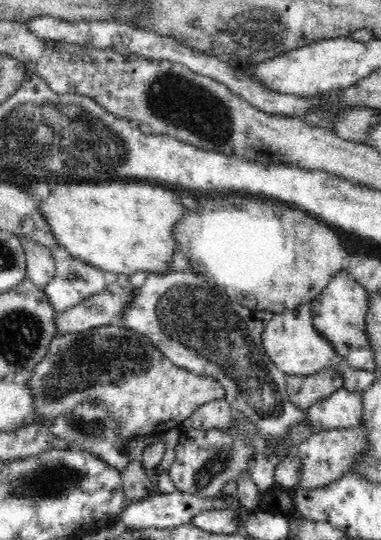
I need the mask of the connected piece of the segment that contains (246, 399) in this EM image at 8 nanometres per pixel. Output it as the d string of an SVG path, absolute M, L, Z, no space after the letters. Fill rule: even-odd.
M177 252L177 253L176 253L176 254L174 254L174 256L172 256L172 260L170 260L170 264L168 264L168 270L172 270L172 271L169 271L169 272L166 272L166 274L154 274L154 273L152 273L152 274L149 274L149 272L136 272L136 274L135 274L135 275L134 275L134 276L132 276L132 275L131 275L131 276L128 276L128 277L127 277L127 278L126 278L126 276L125 276L125 274L114 274L114 273L112 273L112 272L105 272L105 274L106 274L106 290L104 290L104 292L102 292L102 294L96 294L96 296L88 296L88 298L86 298L86 300L84 300L84 302L80 302L80 304L77 304L77 305L76 305L76 306L73 306L73 307L72 307L72 308L69 308L69 309L68 309L68 310L65 310L65 311L58 311L58 312L57 312L57 313L56 313L56 329L58 329L58 333L57 333L57 335L66 335L66 334L71 334L71 333L80 333L80 332L85 332L85 331L88 331L88 330L91 330L91 329L94 329L94 328L97 328L97 327L98 327L98 326L116 326L116 327L123 327L123 328L124 328L124 329L126 329L126 330L132 330L132 331L134 331L134 333L140 333L140 335L142 335L142 336L144 336L144 337L148 337L148 339L150 339L150 342L152 342L152 345L154 345L154 347L156 347L156 349L158 349L158 350L160 350L160 353L162 353L162 354L164 354L164 357L166 357L166 358L168 358L168 359L169 359L169 360L170 360L170 361L171 361L171 362L172 362L172 363L174 363L174 365L176 365L176 366L178 366L178 367L179 367L179 368L182 368L182 369L186 369L186 370L189 370L189 371L190 371L190 372L193 372L193 373L196 373L196 374L199 374L199 375L206 375L206 376L209 376L209 377L212 377L212 378L214 378L214 379L216 379L216 381L217 381L217 382L219 382L219 384L221 384L221 386L222 386L222 387L223 387L223 388L224 388L224 389L225 389L225 400L226 400L226 401L227 401L227 402L228 402L228 403L229 403L229 405L230 405L230 406L231 406L231 408L232 408L232 409L233 409L233 410L234 410L234 412L242 412L242 413L244 413L244 415L246 415L246 417L248 417L248 418L249 418L249 419L250 419L250 421L254 421L254 423L256 423L256 426L258 426L258 429L260 429L260 433L262 433L262 435L264 435L264 437L266 437L266 439L268 439L268 440L270 440L270 441L279 441L279 440L280 440L280 439L283 439L283 438L284 438L284 437L287 437L287 436L288 436L288 435L289 435L289 430L290 430L290 429L291 429L291 426L292 426L292 425L295 425L295 424L296 424L296 423L299 423L299 422L306 422L306 421L308 421L308 425L310 425L310 431L312 431L312 434L314 434L314 432L318 432L318 430L320 430L320 428L313 428L313 426L311 426L311 424L309 424L309 420L307 420L307 414L306 414L306 413L305 413L305 411L304 411L304 410L300 410L300 409L299 409L299 408L296 408L296 406L294 406L294 405L293 405L293 404L292 404L292 402L290 402L290 400L289 400L289 397L288 397L288 394L287 394L287 389L286 389L286 381L285 381L285 377L286 377L286 374L284 374L284 373L283 373L283 372L282 372L282 371L281 371L281 370L280 370L280 369L278 369L278 368L277 368L277 367L276 367L276 364L275 364L275 363L274 363L274 362L273 362L273 361L272 361L272 360L271 360L271 359L270 359L270 358L269 358L269 357L268 357L268 354L267 354L267 353L266 353L266 350L265 350L265 349L264 349L264 346L263 346L263 343L262 343L262 340L261 340L261 335L262 335L262 334L263 334L263 333L264 333L264 330L265 330L265 329L266 329L266 326L267 326L267 324L268 324L268 322L271 322L271 319L272 319L272 318L273 318L273 313L270 313L270 311L267 311L267 310L252 310L252 309L249 309L249 308L248 308L248 307L245 307L245 306L242 306L242 305L241 305L241 304L238 304L238 303L237 303L237 302L234 302L234 301L233 301L233 300L232 300L232 299L231 299L231 298L230 298L230 297L229 297L229 296L228 296L228 295L227 295L227 293L225 293L225 292L224 292L224 291L223 291L223 290L222 290L222 289L221 289L221 288L220 288L220 287L219 287L219 286L216 286L216 285L212 285L212 284L208 284L208 282L206 282L206 279L204 279L204 277L202 277L202 275L200 275L200 274L198 274L198 269L196 269L196 265L192 265L192 263L190 263L190 261L188 261L188 259L187 259L187 258L186 258L186 257L184 257L184 254L182 254L182 253L180 253L180 252Z

